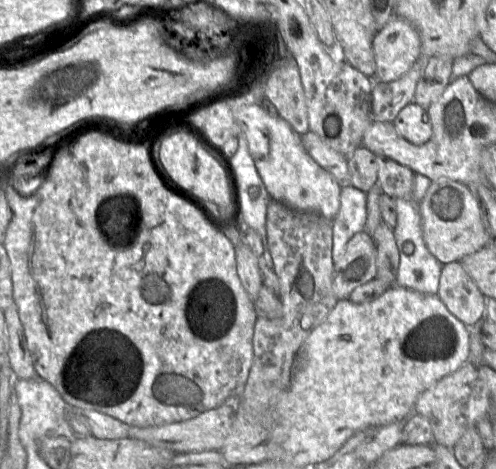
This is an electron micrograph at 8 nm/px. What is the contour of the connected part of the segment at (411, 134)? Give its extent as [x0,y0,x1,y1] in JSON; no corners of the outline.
[393,102,432,145]

